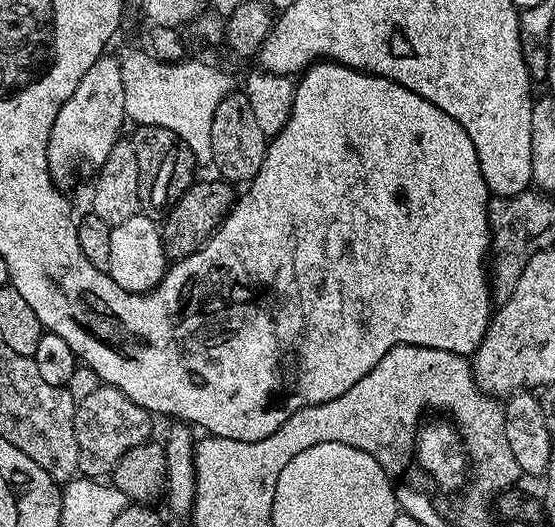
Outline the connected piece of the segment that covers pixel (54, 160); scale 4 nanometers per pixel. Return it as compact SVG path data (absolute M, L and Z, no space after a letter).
M102 56L87 68L83 80L79 80L79 88L71 92L67 104L63 104L59 116L55 116L47 144L47 160L56 186L68 188L76 180L77 170L100 170L107 156L111 156L111 148L115 148L118 138L122 137L121 125L127 122L123 72L120 61L109 57Z

